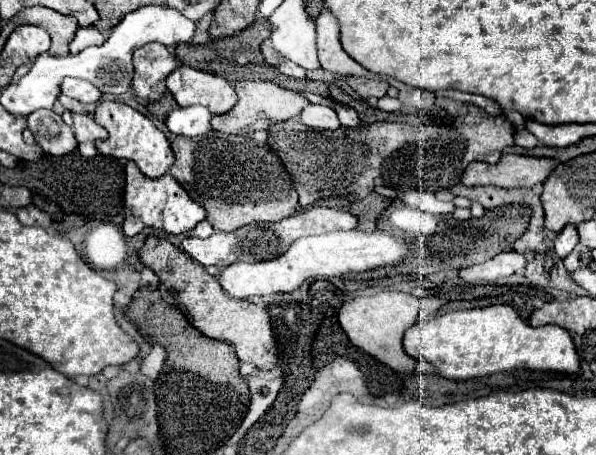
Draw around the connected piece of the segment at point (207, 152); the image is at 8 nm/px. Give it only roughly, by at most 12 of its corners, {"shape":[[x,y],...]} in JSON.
{"shape":[[173,137],[169,173],[213,229],[281,221],[293,181],[267,143]]}

